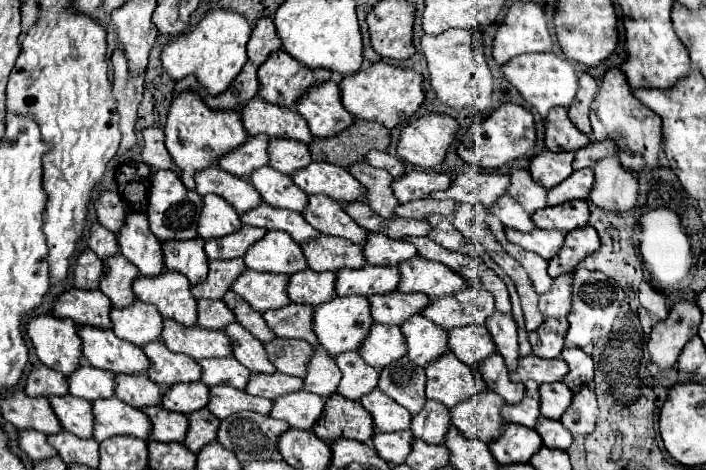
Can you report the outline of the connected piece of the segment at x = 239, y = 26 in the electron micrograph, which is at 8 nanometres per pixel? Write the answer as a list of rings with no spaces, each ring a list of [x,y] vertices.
[[[210,10],[192,30],[182,32],[180,36],[174,36],[166,46],[162,48],[162,64],[166,72],[180,80],[186,74],[196,74],[198,82],[212,94],[224,92],[230,82],[238,76],[242,66],[246,64],[246,44],[252,28],[246,22],[242,14],[228,12],[228,10]]]

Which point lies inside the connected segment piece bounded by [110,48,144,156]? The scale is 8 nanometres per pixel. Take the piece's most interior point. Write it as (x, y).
(128, 89)

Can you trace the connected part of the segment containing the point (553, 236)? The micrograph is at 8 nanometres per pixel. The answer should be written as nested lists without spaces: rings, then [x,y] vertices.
[[[506,228],[506,236],[510,242],[540,254],[544,260],[550,260],[564,244],[564,232],[546,232],[540,228],[534,228],[534,232],[518,232],[514,228]]]

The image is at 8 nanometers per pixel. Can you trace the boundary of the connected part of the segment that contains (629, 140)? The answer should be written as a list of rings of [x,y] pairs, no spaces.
[[[608,68],[602,78],[602,86],[590,106],[590,120],[596,140],[612,138],[618,146],[618,158],[626,170],[644,170],[658,164],[658,152],[662,148],[660,118],[646,106],[642,106],[628,86],[628,80],[620,68]]]

